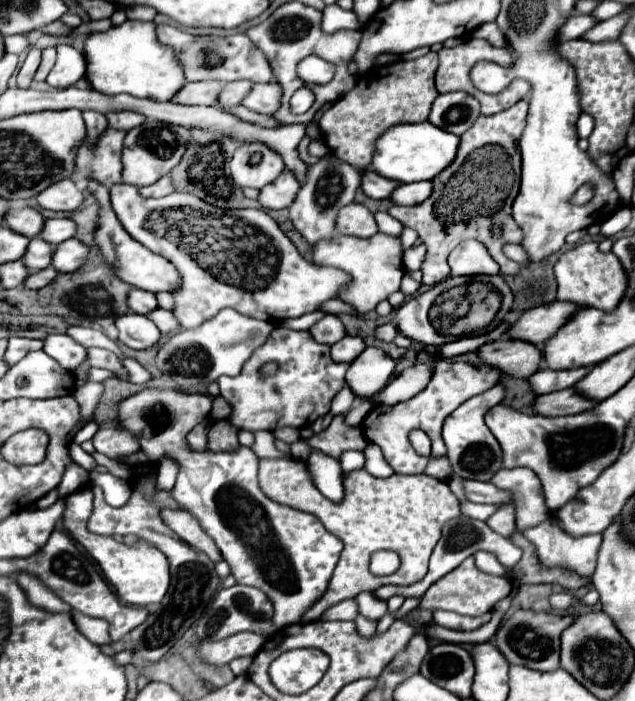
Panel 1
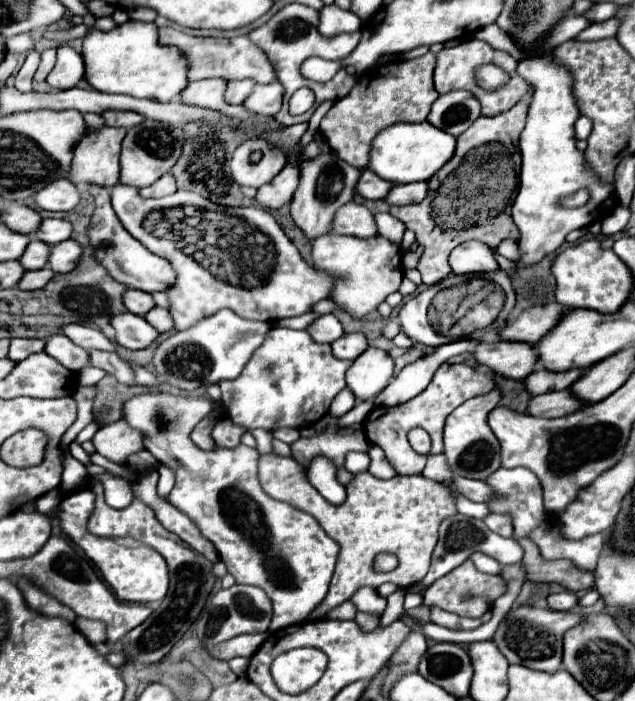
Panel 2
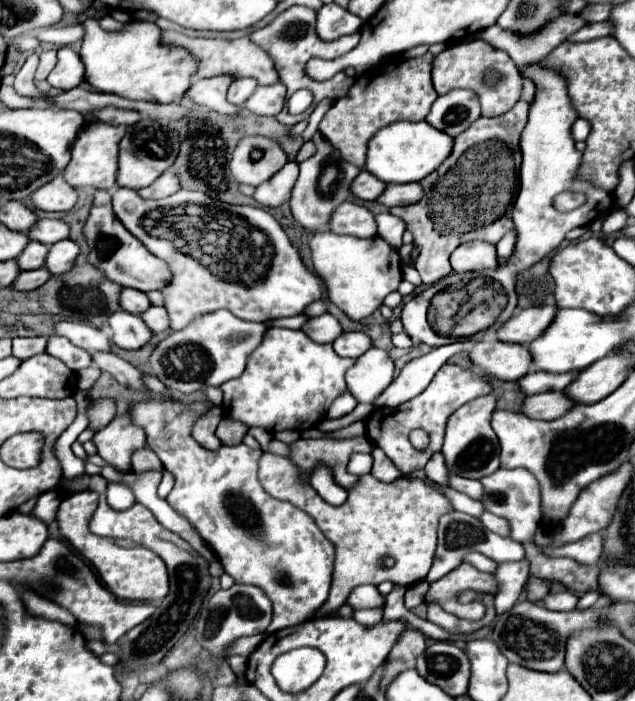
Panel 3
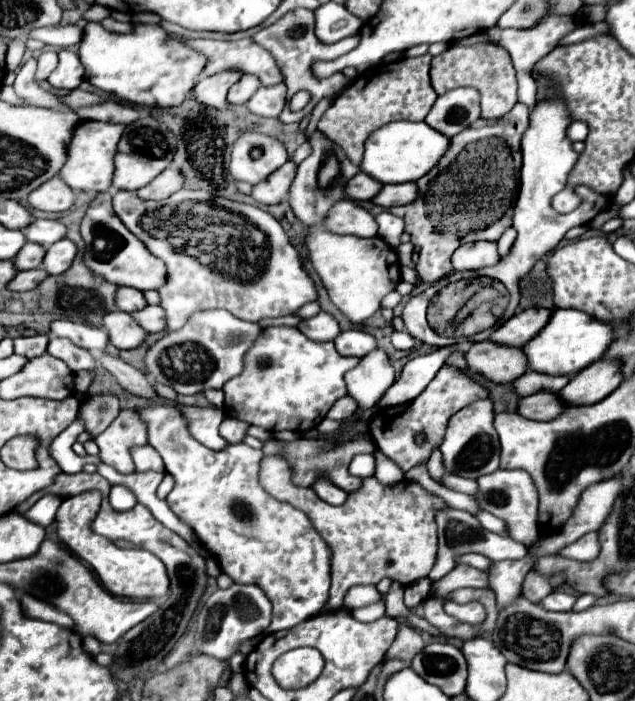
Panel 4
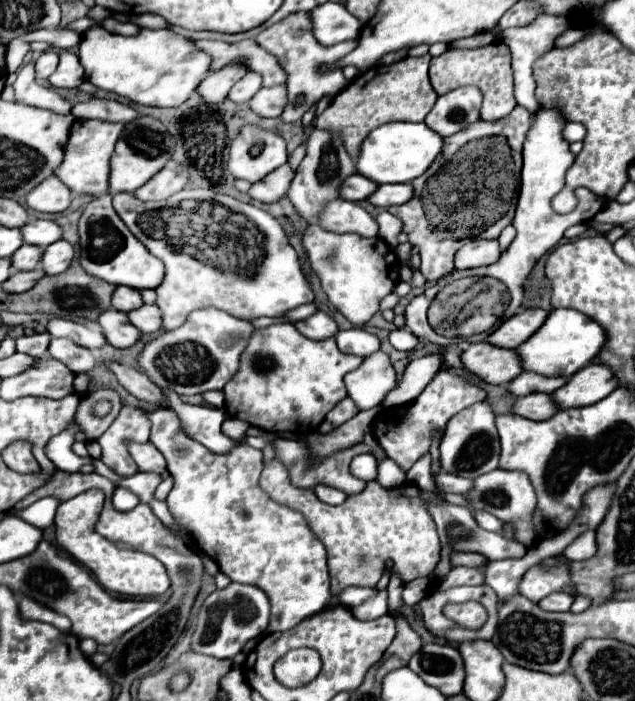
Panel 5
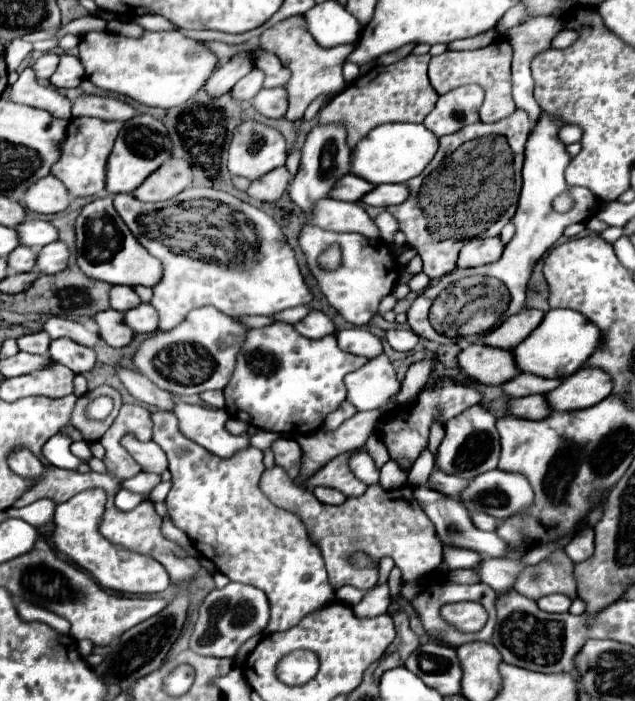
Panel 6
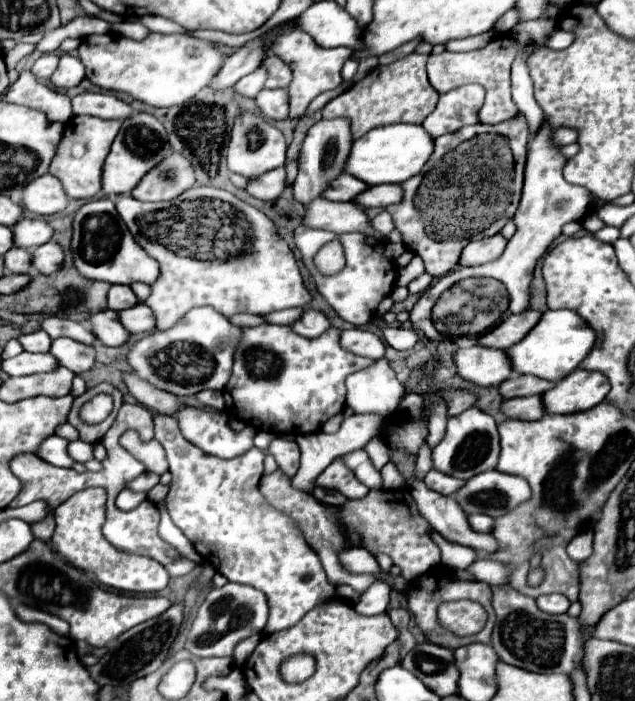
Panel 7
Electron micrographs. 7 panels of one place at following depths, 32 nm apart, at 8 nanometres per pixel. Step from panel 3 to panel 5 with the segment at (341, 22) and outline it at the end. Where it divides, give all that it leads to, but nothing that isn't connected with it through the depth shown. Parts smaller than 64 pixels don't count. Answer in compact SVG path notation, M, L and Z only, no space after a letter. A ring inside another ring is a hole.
M326 2L310 10L312 32L322 46L334 46L344 40L356 40L360 36L362 22L354 18L344 4Z

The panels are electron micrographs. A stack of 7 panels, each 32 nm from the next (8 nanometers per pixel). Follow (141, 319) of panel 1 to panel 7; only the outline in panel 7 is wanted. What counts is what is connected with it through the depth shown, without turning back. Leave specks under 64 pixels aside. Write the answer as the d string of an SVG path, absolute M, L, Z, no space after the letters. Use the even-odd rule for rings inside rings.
M104 310L104 312L98 312L98 314L90 314L88 320L92 322L94 336L104 346L120 346L128 340L128 332L118 322L118 316L116 316L114 310Z

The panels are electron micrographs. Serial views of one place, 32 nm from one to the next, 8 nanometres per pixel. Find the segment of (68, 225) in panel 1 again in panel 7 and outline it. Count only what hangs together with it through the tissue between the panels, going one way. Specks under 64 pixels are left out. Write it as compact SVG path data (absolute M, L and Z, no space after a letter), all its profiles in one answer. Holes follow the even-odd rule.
M18 220L12 228L14 232L14 246L18 248L36 248L52 238L52 228L42 220Z

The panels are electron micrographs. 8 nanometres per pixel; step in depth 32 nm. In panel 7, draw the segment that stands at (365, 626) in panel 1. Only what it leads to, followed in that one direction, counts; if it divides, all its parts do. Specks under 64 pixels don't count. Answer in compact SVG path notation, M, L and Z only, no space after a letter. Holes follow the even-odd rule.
M374 582L362 596L360 600L354 604L354 608L360 614L380 614L388 610L388 594L390 594L390 586L382 584L382 582Z

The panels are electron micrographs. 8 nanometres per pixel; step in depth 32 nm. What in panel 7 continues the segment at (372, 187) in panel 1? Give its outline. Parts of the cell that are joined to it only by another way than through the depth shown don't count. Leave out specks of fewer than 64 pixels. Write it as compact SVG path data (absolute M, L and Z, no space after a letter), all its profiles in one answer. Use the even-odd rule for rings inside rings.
M342 174L338 178L334 178L332 182L328 182L328 186L324 188L322 192L322 198L326 200L344 200L344 202L350 202L354 200L356 194L360 194L362 190L366 190L368 186L364 186L364 182L360 182L358 178L354 176L348 176L348 174Z

